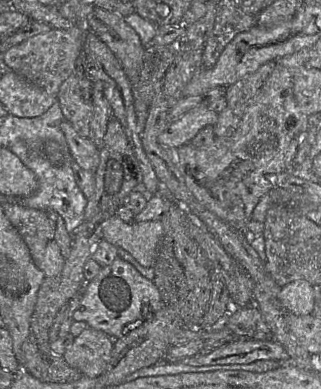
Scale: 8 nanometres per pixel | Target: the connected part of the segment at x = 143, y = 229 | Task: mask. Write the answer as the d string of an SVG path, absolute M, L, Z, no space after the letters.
M111 216L103 223L103 239L130 253L143 267L153 267L162 236L161 221L125 223Z

